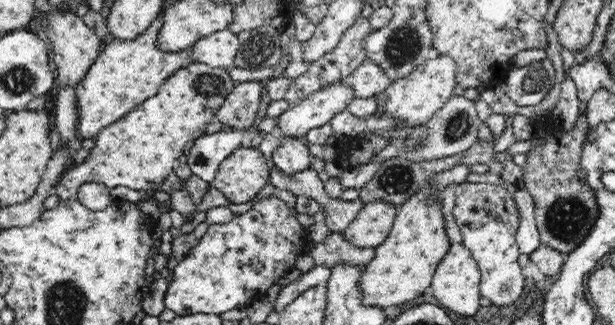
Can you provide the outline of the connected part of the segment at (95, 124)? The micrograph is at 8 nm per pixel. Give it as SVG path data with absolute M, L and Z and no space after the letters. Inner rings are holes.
M159 19L154 20L140 36L134 40L105 40L98 58L90 64L88 73L76 86L76 105L78 139L94 140L95 136L109 124L122 118L127 112L134 111L144 100L154 96L160 86L176 71L187 65L191 47L180 52L164 52L156 47L156 36L162 26Z

